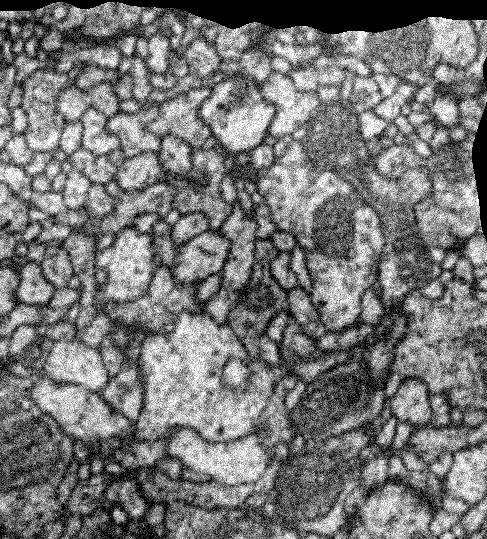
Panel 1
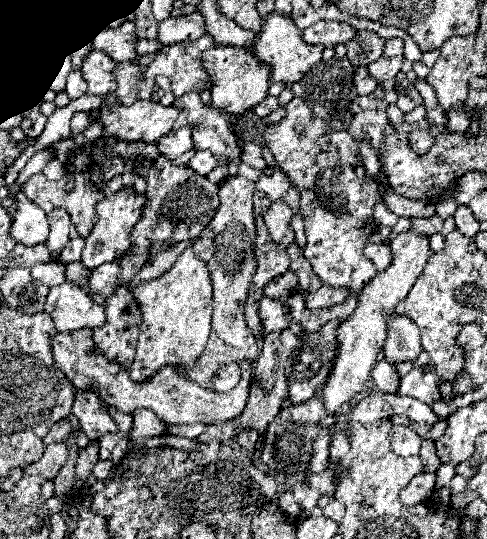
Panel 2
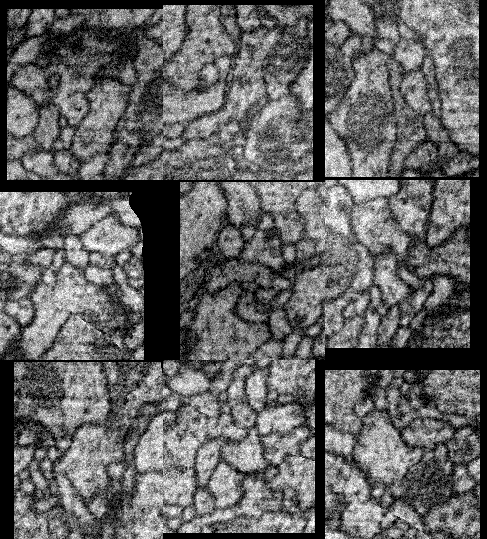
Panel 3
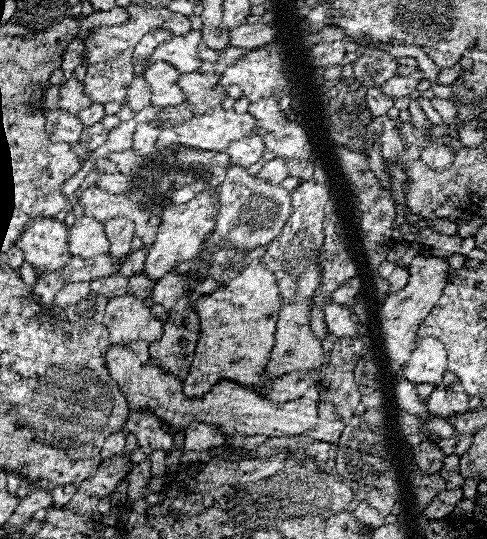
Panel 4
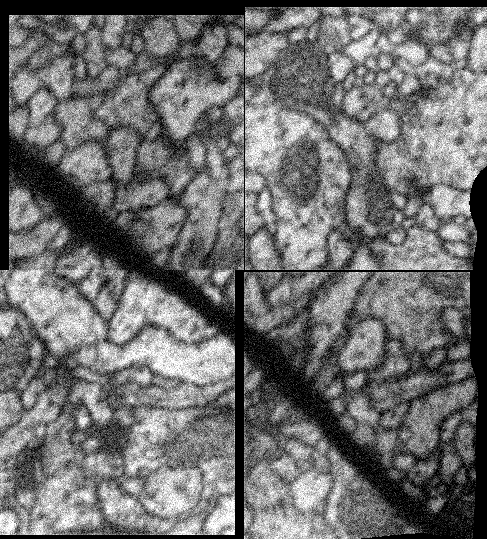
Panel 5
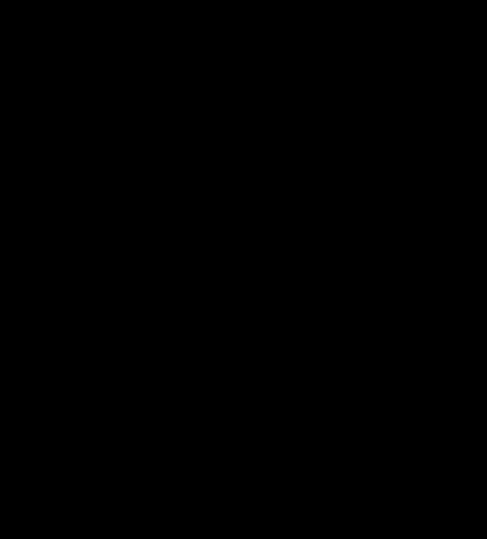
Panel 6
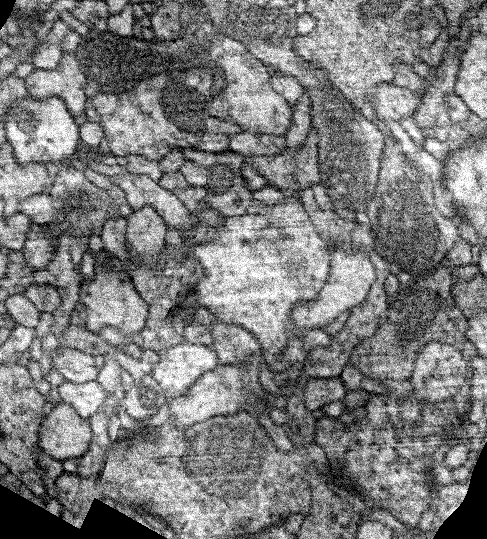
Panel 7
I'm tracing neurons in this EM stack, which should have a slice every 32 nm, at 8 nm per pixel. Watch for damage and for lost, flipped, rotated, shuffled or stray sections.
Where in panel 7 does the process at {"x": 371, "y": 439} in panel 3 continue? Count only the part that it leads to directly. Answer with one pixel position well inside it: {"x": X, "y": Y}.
{"x": 67, "y": 81}

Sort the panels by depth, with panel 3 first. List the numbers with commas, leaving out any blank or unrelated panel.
3, 2, 4, 5, 1, 7

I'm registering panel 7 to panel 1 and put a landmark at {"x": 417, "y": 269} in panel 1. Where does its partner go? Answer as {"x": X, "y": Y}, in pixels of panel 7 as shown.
{"x": 278, "y": 27}

